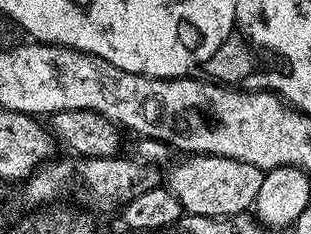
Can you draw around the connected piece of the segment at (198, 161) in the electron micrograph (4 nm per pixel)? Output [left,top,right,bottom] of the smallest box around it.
[166,154,265,216]

